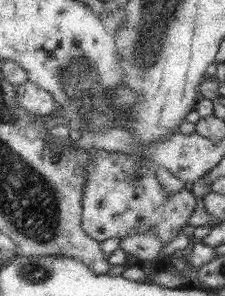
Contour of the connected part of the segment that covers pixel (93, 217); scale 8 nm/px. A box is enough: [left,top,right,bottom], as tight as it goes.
[82,149,194,242]

